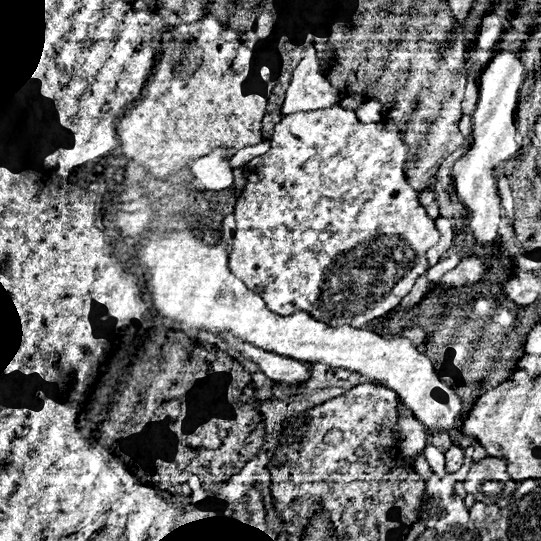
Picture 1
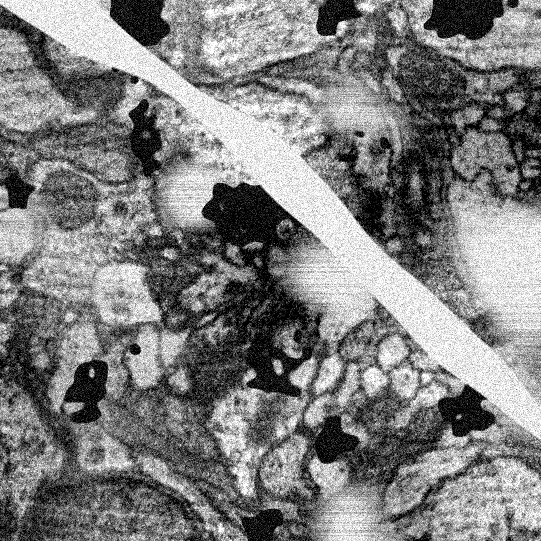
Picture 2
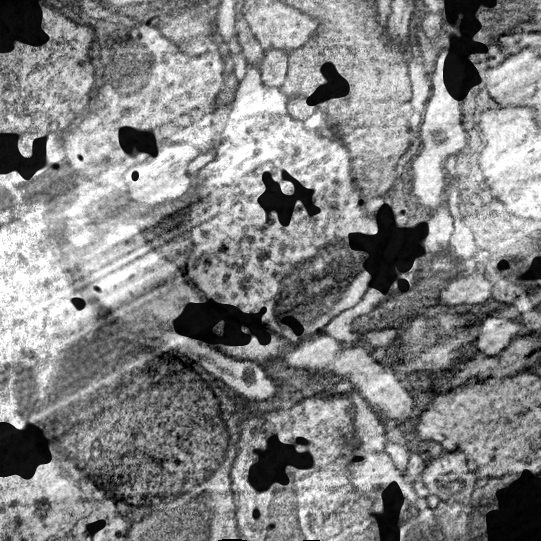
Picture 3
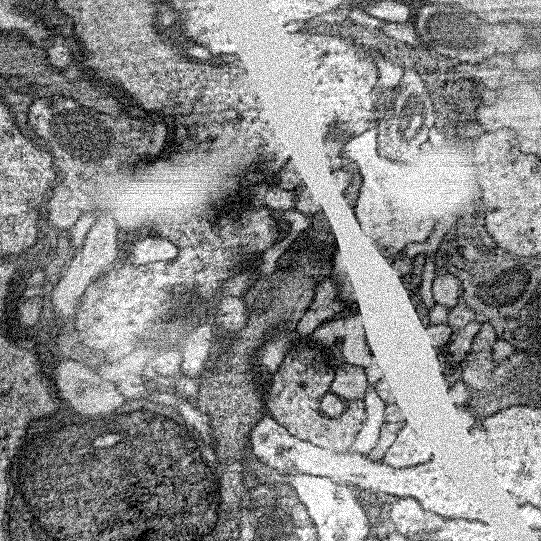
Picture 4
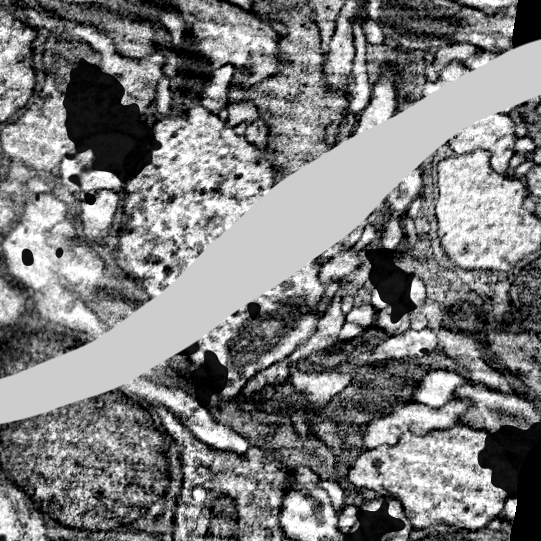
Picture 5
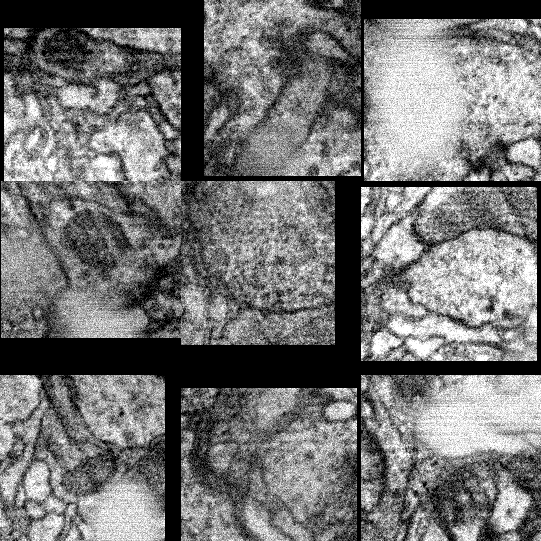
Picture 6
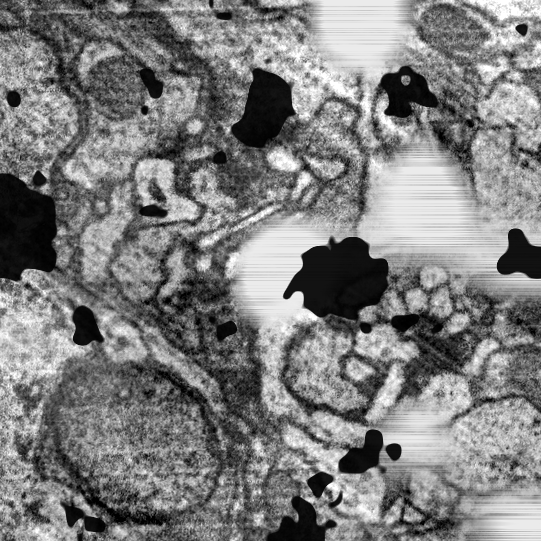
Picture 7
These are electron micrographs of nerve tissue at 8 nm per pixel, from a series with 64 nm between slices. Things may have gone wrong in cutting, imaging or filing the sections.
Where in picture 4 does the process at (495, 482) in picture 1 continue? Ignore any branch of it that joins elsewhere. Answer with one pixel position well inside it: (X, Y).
(409, 518)

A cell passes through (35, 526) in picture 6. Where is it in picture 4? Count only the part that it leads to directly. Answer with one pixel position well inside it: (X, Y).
(461, 341)

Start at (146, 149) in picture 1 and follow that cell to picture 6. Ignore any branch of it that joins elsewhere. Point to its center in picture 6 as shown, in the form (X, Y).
(112, 259)

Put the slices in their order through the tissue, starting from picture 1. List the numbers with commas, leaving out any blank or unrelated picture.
1, 3, 5, 2, 7, 4, 6

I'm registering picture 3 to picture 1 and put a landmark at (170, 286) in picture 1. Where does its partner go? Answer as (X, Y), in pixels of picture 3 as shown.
(127, 297)

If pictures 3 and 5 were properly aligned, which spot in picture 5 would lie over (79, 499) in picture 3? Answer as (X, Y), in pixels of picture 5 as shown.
(14, 519)

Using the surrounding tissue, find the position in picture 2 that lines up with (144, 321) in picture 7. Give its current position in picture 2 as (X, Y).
(117, 427)

